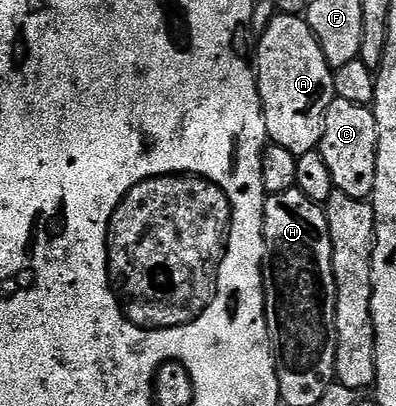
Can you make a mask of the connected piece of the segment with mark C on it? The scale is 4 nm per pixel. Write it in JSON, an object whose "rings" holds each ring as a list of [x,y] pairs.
{"rings":[[[335,97],[326,109],[320,149],[324,164],[328,164],[328,172],[332,172],[335,190],[353,198],[369,199],[373,195],[376,184],[378,125],[371,107],[352,104],[348,100]]]}

